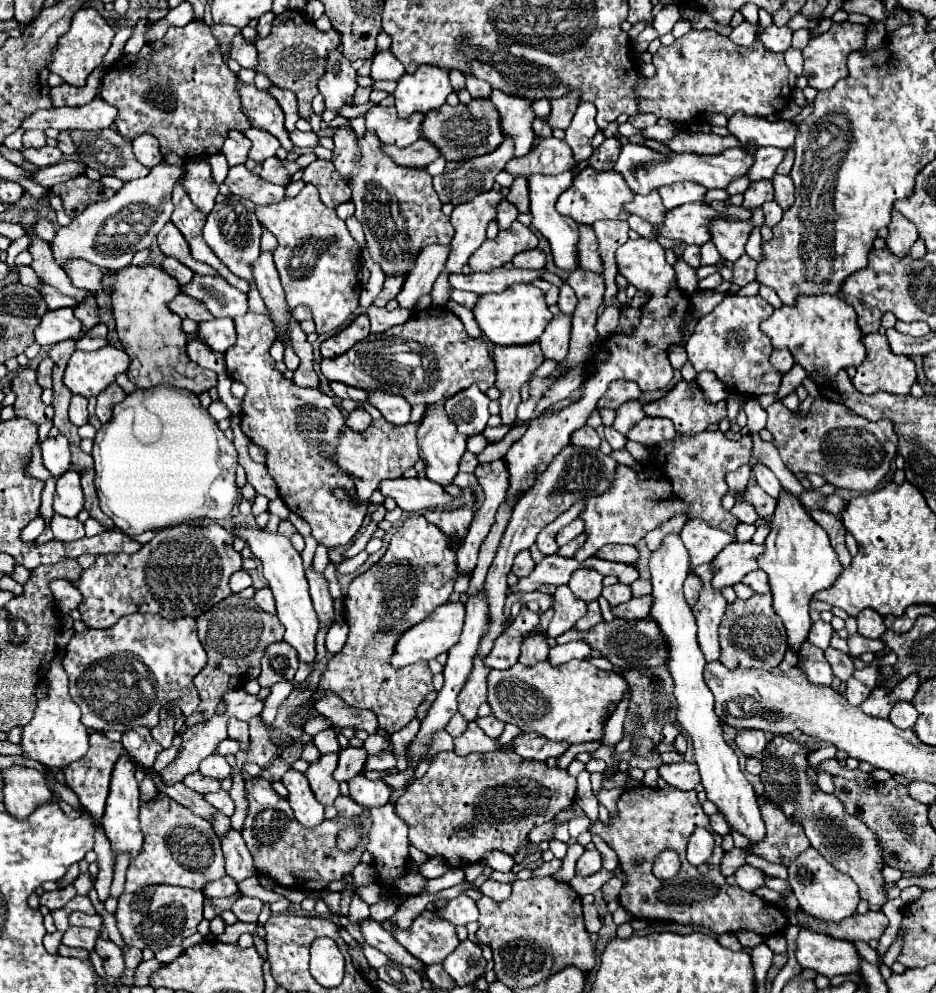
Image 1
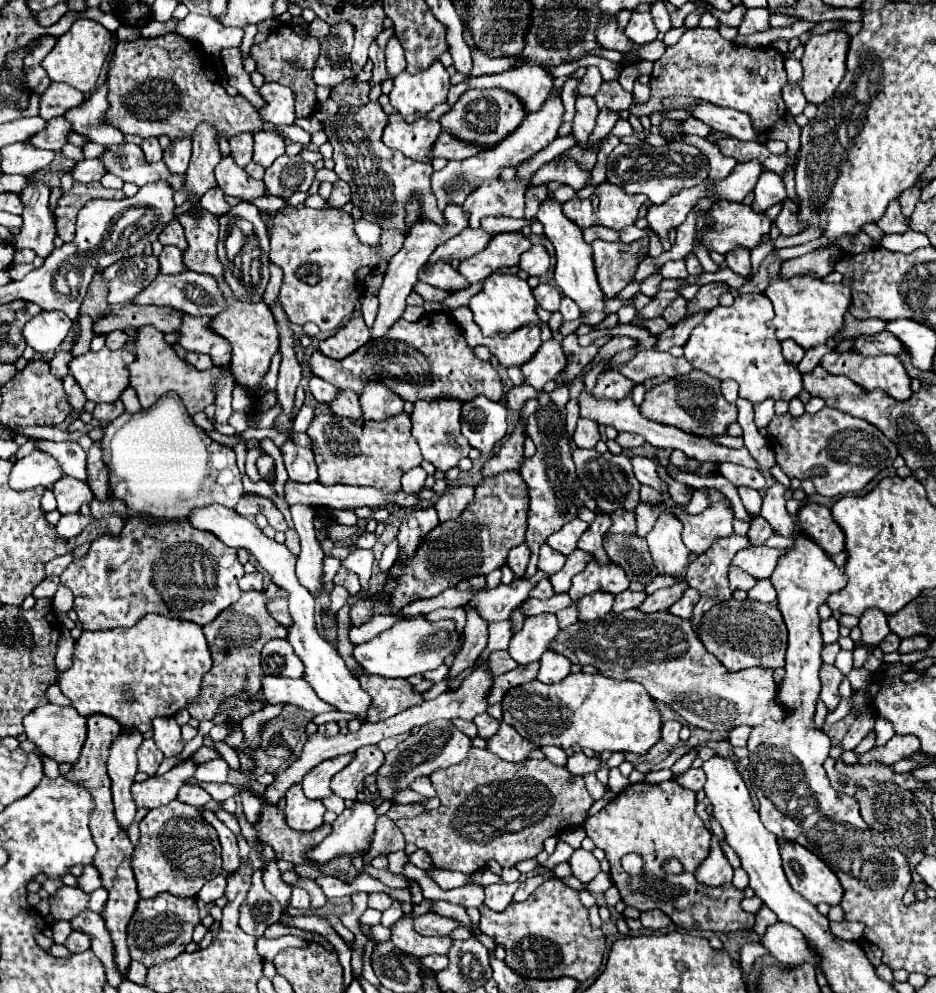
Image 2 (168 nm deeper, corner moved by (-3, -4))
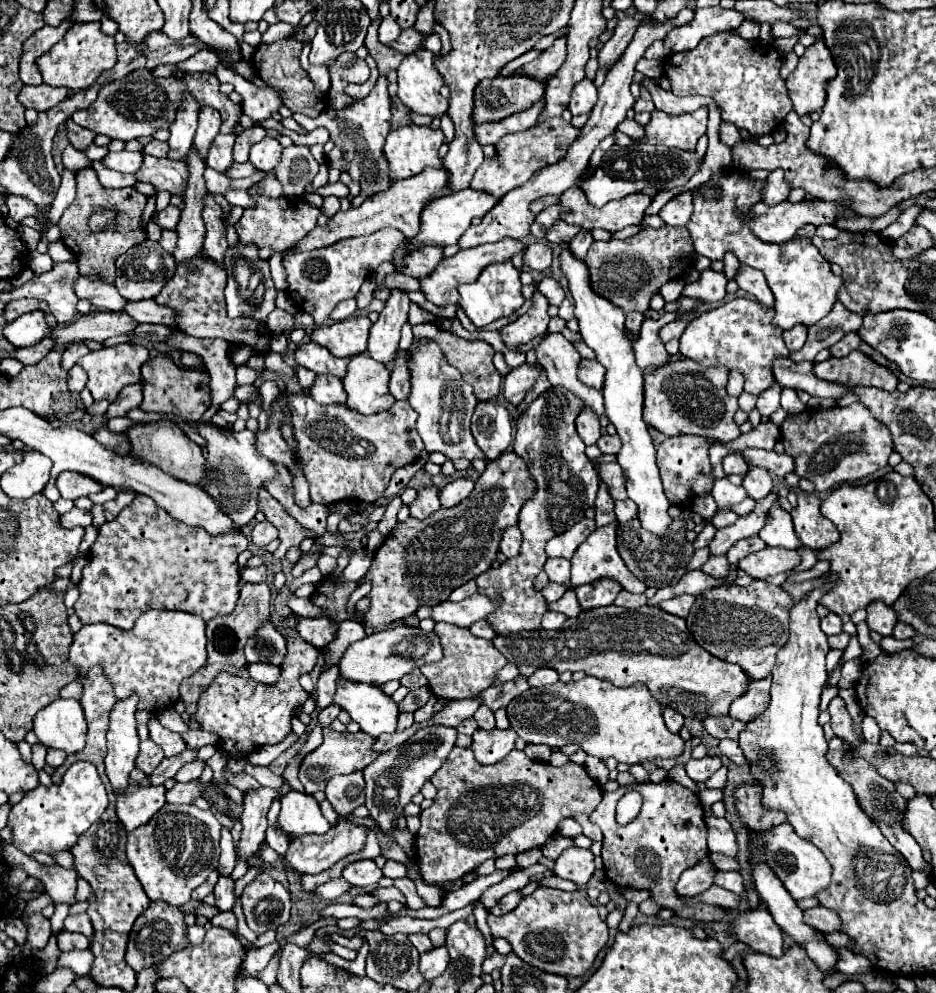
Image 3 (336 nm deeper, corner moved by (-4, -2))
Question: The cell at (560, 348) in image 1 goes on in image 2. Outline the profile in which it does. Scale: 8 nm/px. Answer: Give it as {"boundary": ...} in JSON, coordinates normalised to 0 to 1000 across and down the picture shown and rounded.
{"boundary":[[[587,341],[574,351],[574,355],[563,366],[557,368],[559,386],[578,394],[582,386],[589,384],[601,372],[601,366],[604,362],[597,345],[593,341]]]}

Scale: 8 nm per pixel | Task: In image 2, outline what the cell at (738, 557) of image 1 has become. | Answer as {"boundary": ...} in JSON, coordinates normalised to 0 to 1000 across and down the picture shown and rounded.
{"boundary":[[[798,551],[790,555],[781,569],[798,575],[807,583],[822,583],[828,575],[832,561],[839,559],[839,553],[822,553],[822,551]]]}

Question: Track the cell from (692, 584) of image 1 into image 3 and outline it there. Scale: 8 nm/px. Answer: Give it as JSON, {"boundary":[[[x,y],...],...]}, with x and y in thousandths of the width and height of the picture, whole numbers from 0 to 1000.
{"boundary":[[[726,599],[726,601],[720,601],[716,605],[707,605],[705,611],[718,619],[724,619],[724,621],[735,621],[737,617],[737,611],[741,609],[744,601],[739,599]]]}

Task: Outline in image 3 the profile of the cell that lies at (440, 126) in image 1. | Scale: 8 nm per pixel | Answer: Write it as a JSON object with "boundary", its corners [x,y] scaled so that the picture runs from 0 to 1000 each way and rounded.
{"boundary":[[[528,78],[513,82],[506,94],[504,122],[526,124],[536,122],[549,114],[556,114],[577,102],[581,96],[581,84],[566,78]]]}

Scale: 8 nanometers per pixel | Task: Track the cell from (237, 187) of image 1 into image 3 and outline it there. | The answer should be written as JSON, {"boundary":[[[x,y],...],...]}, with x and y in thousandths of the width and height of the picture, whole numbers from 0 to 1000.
{"boundary":[[[235,134],[229,140],[226,148],[224,148],[224,154],[220,158],[220,166],[226,168],[233,174],[241,174],[248,168],[248,164],[250,164],[250,160],[248,160],[250,140],[252,140],[252,136],[248,136],[248,134],[246,136],[237,136]]]}

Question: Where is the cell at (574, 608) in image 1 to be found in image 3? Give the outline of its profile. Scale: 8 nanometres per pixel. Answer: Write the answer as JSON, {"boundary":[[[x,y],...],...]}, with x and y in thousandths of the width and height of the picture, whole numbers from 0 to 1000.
{"boundary":[[[583,615],[581,621],[579,621],[579,631],[581,631],[581,633],[596,633],[603,625],[605,625],[605,621],[603,621],[600,617]]]}

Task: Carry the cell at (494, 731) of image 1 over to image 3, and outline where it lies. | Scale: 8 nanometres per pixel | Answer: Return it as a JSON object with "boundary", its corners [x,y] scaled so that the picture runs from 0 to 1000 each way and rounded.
{"boundary":[[[513,712],[511,718],[506,720],[506,724],[511,726],[511,732],[513,734],[519,734],[519,736],[526,736],[530,730],[528,730],[528,718],[521,714],[521,712]]]}

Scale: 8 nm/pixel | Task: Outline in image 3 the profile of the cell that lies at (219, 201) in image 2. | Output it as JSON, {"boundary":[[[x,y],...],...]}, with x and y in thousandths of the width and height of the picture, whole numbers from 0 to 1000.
{"boundary":[[[220,168],[220,172],[218,172],[218,180],[220,180],[222,192],[224,194],[235,194],[235,196],[241,196],[241,192],[246,192],[246,190],[265,190],[278,178],[280,178],[280,174],[276,174],[276,172],[265,180],[246,180],[244,176],[235,176],[224,168]]]}

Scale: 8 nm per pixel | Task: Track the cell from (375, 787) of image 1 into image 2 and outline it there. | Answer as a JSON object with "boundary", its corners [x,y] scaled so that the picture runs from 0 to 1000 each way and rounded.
{"boundary":[[[379,809],[377,815],[369,815],[356,829],[354,839],[332,857],[328,857],[328,865],[341,871],[349,871],[360,863],[381,863],[392,861],[396,857],[399,841],[401,841],[403,819],[394,809]]]}

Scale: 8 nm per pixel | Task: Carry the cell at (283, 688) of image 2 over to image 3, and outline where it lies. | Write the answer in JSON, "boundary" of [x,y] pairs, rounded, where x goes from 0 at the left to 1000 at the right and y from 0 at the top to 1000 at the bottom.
{"boundary":[[[269,668],[265,670],[265,678],[271,686],[282,690],[295,690],[299,682],[299,676],[295,674],[295,670],[286,670],[286,668]]]}

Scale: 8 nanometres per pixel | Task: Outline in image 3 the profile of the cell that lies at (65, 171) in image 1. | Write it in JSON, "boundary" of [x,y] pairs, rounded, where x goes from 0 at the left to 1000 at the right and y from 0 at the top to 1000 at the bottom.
{"boundary":[[[128,152],[128,154],[115,154],[107,164],[115,170],[128,172],[128,174],[145,174],[150,168],[152,156],[150,154],[139,154],[139,152]]]}

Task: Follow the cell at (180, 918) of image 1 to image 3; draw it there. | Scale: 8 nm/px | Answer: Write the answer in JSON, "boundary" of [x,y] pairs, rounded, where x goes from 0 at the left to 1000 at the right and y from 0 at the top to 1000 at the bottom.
{"boundary":[[[162,907],[160,913],[145,925],[141,938],[139,938],[139,948],[135,956],[135,968],[137,972],[165,972],[186,958],[197,956],[201,950],[199,944],[199,927],[197,927],[197,917],[188,911],[179,911],[177,907]]]}

